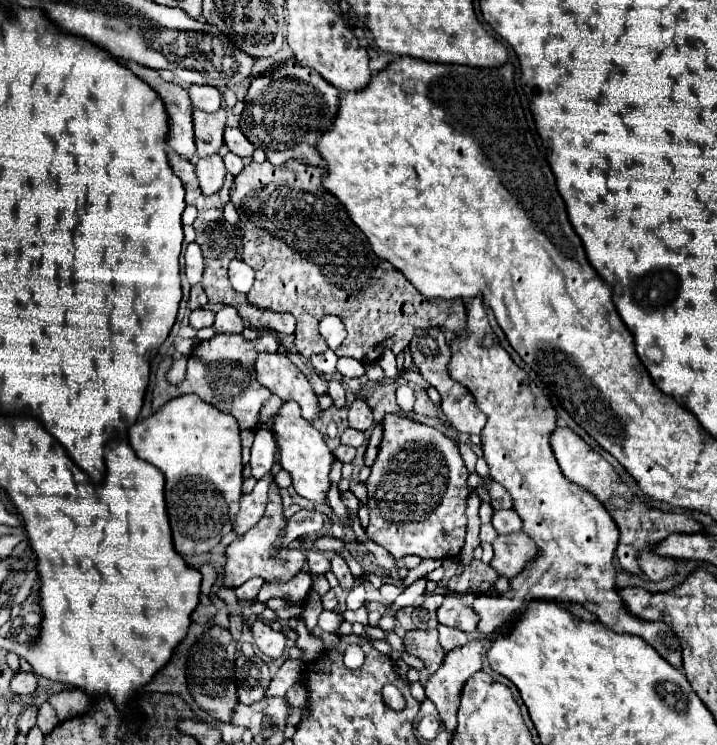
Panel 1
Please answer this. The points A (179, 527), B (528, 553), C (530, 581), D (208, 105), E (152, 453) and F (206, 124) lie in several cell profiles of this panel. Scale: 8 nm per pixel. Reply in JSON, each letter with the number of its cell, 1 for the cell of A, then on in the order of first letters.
{"A":1,"B":2,"C":3,"D":4,"E":1,"F":5}

